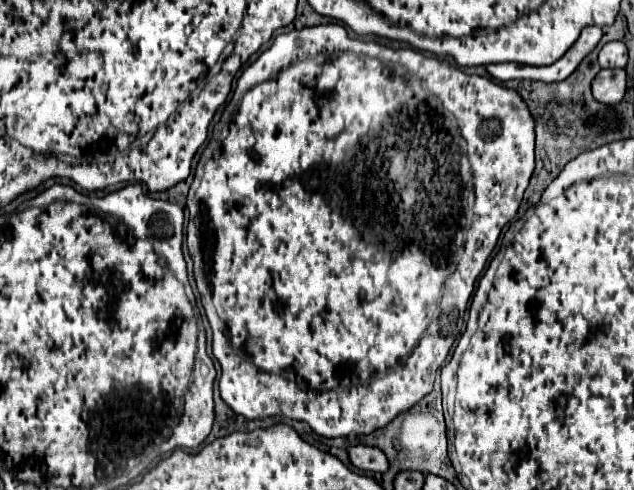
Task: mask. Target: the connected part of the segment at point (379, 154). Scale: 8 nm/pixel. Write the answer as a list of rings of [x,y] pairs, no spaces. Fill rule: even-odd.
[[[339,24],[305,26],[305,28],[301,28],[301,30],[293,30],[293,32],[287,32],[287,34],[279,34],[279,36],[273,40],[273,46],[271,46],[269,50],[265,50],[253,64],[249,64],[249,66],[245,68],[243,76],[239,78],[237,88],[235,88],[235,94],[233,94],[233,98],[231,98],[231,102],[229,102],[229,106],[227,106],[227,112],[225,112],[225,116],[223,116],[223,128],[221,128],[221,132],[219,132],[219,136],[217,136],[217,140],[215,140],[215,148],[213,148],[213,152],[211,152],[211,158],[205,162],[205,170],[203,170],[201,182],[199,182],[199,186],[197,186],[197,190],[195,190],[195,198],[193,198],[193,200],[187,200],[187,208],[189,208],[187,246],[189,246],[189,254],[191,254],[191,258],[193,258],[193,278],[195,278],[195,282],[197,282],[197,290],[199,290],[199,294],[201,294],[201,304],[203,304],[203,308],[205,308],[205,314],[207,314],[207,320],[209,320],[211,332],[213,332],[211,352],[213,352],[213,356],[215,356],[215,358],[219,360],[219,364],[221,364],[219,392],[221,392],[223,402],[225,402],[227,406],[231,406],[237,414],[241,414],[241,416],[245,416],[245,418],[249,418],[249,420],[253,420],[253,418],[267,418],[267,416],[287,416],[287,418],[293,418],[293,420],[303,420],[303,422],[307,422],[319,436],[327,438],[349,437],[349,434],[371,434],[371,432],[375,432],[375,430],[387,426],[397,414],[407,412],[409,408],[413,408],[423,396],[427,396],[427,394],[433,390],[435,374],[437,374],[437,370],[443,366],[443,362],[445,362],[445,358],[449,356],[449,350],[451,350],[451,346],[453,346],[453,342],[455,342],[455,336],[457,336],[457,334],[461,332],[461,328],[463,328],[463,316],[465,316],[469,298],[471,298],[471,294],[473,294],[475,280],[477,280],[477,276],[481,274],[481,270],[483,270],[487,258],[491,256],[493,248],[497,246],[497,240],[499,240],[499,234],[501,234],[503,226],[505,226],[507,222],[511,222],[511,220],[515,218],[515,214],[517,214],[517,208],[519,208],[519,204],[521,204],[521,200],[523,200],[523,192],[525,192],[525,188],[527,188],[527,184],[529,184],[529,178],[531,178],[531,174],[533,174],[533,168],[535,168],[535,152],[533,152],[533,150],[535,150],[535,122],[533,122],[533,116],[529,114],[529,108],[525,106],[523,98],[521,98],[515,90],[503,88],[503,86],[499,86],[497,82],[489,80],[487,76],[465,74],[465,72],[461,72],[459,68],[451,66],[451,64],[445,62],[445,60],[429,58],[429,56],[425,56],[422,53],[420,54],[418,50],[409,47],[393,48],[392,46],[381,44],[378,41],[357,40],[357,38],[353,40],[353,38],[347,34],[347,30],[345,30],[343,26],[339,26]],[[415,76],[421,78],[421,80],[427,80],[429,90],[431,90],[433,94],[437,94],[437,96],[441,98],[443,106],[445,106],[449,112],[453,112],[455,116],[449,114],[449,112],[441,106],[439,98],[431,96],[431,94],[423,88],[421,80],[417,80]],[[339,192],[361,192],[361,222],[359,222],[357,216],[355,216],[357,210],[355,210],[353,194],[339,194]]]

